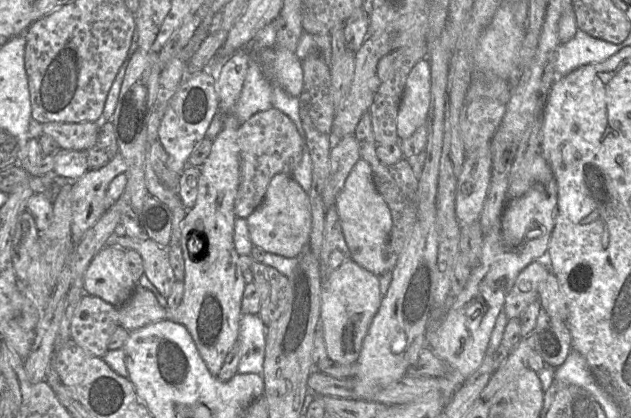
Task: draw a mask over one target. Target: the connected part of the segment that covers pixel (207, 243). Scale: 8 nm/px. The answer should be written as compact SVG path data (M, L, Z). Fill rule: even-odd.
M246 48L232 53L224 62L216 79L223 127L213 140L211 152L200 167L199 191L194 207L188 210L182 222L180 244L182 248L185 277L184 294L175 309L162 307L155 295L137 284L131 298L118 308L118 324L129 332L150 323L169 319L186 327L208 370L218 376L225 358L239 338L242 316L241 302L248 283L242 274L239 254L234 246L234 203L240 184L240 149L238 130L241 122L231 114L237 103L251 63Z

